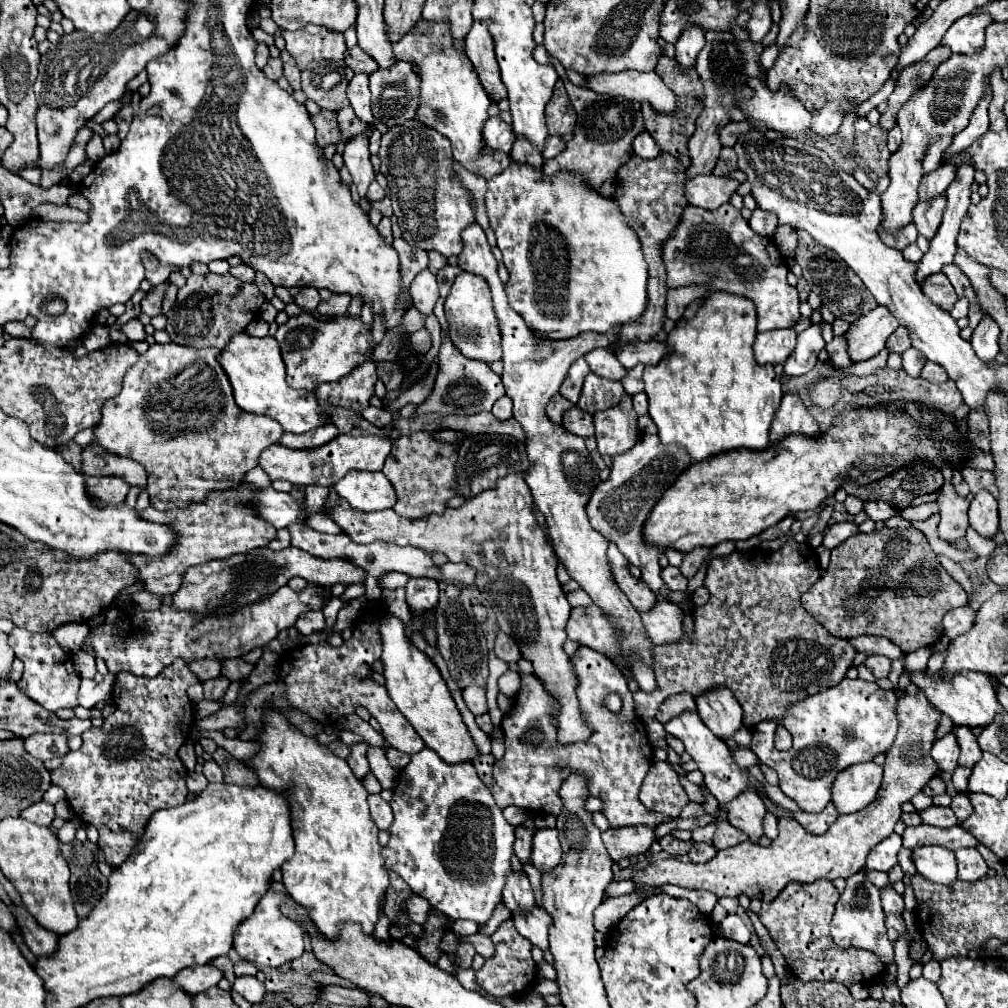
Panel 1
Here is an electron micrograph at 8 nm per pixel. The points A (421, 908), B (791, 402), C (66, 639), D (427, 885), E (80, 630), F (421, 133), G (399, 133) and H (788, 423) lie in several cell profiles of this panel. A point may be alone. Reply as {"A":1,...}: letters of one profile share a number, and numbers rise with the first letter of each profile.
{"A":1,"B":2,"C":3,"D":4,"E":3,"F":5,"G":5,"H":2}

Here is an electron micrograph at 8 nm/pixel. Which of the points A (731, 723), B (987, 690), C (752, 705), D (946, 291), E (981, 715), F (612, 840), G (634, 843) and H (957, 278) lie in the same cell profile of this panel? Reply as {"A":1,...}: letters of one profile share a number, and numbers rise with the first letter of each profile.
{"A":1,"B":2,"C":3,"D":4,"E":2,"F":5,"G":5,"H":6}

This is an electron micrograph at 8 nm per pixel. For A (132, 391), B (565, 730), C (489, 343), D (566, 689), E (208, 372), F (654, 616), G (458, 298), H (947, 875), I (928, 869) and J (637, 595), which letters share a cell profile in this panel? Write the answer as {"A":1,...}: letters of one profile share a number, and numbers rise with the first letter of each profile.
{"A":1,"B":2,"C":3,"D":2,"E":1,"F":4,"G":3,"H":5,"I":5,"J":6}

